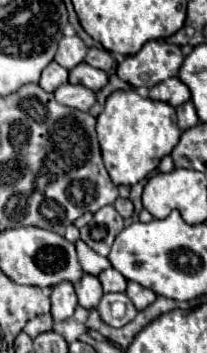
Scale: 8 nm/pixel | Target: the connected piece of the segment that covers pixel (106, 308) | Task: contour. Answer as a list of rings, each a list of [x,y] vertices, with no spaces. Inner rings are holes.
[[[106,293],[98,305],[98,313],[102,317],[104,323],[112,325],[112,327],[122,327],[126,323],[130,323],[130,319],[134,319],[134,315],[138,313],[132,305],[132,301],[126,297],[126,293]],[[112,303],[124,303],[126,305],[126,313],[122,317],[114,317],[112,315]]]

